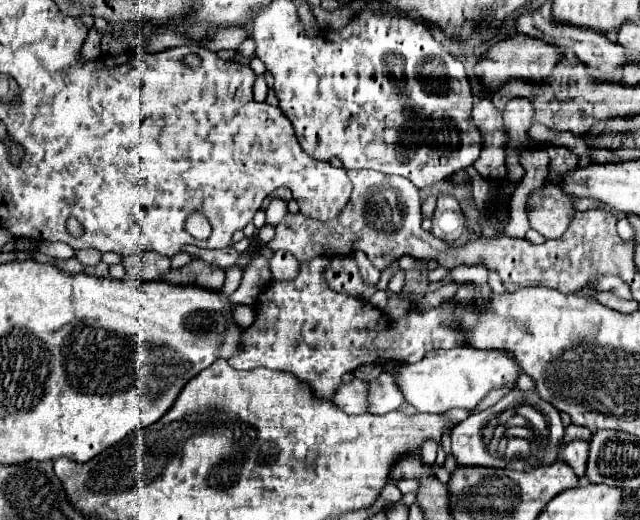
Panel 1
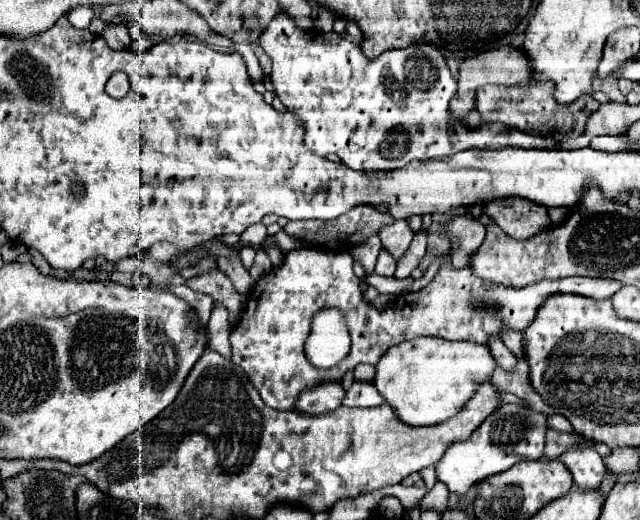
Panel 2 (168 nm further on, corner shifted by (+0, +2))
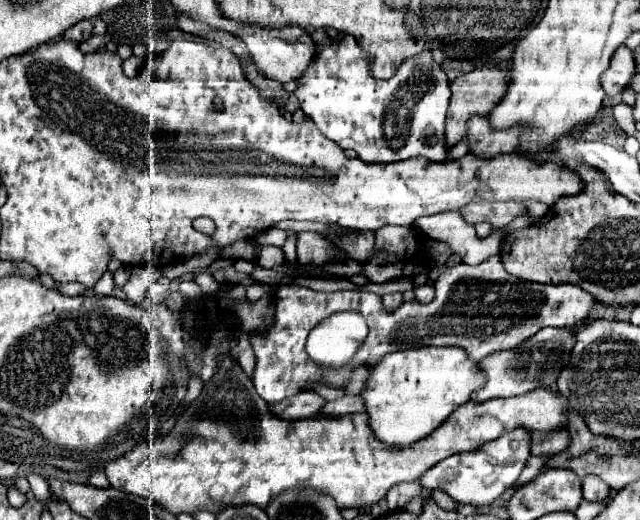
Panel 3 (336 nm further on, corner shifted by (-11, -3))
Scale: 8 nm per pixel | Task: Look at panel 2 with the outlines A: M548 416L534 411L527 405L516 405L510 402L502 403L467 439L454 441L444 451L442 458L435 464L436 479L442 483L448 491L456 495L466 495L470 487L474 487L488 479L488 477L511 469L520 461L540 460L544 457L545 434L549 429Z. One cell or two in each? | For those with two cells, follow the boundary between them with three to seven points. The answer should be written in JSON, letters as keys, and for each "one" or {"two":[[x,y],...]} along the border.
{"A":"one"}

